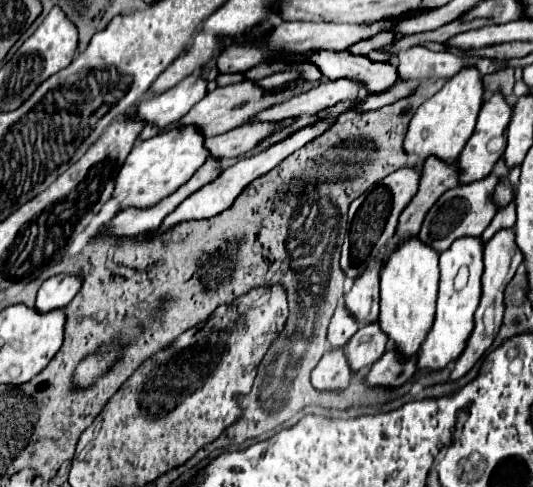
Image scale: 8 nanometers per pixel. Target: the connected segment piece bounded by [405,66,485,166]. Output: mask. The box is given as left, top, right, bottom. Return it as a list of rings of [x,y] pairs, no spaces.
[[[465,66],[451,80],[447,80],[445,86],[433,98],[429,98],[425,104],[419,106],[419,110],[415,112],[409,124],[409,132],[405,138],[405,150],[409,154],[419,156],[417,166],[421,166],[423,158],[427,158],[429,154],[435,154],[447,162],[459,158],[465,142],[473,134],[477,114],[483,104],[483,94],[485,88],[483,88],[481,72],[475,66]]]

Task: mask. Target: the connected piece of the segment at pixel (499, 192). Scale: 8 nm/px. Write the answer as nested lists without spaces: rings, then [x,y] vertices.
[[[501,178],[501,186],[495,190],[495,202],[499,206],[505,206],[511,198],[513,198],[513,192],[511,192],[511,188],[507,184],[507,178]]]

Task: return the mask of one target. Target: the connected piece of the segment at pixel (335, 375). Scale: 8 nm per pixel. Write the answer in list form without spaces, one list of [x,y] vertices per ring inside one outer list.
[[[343,348],[337,350],[327,350],[315,370],[311,372],[311,384],[321,390],[335,390],[335,388],[345,388],[351,378],[351,368],[345,356]]]

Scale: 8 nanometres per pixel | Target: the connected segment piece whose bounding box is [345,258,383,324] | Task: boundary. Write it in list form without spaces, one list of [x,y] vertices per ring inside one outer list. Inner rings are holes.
[[[375,260],[361,276],[355,278],[351,290],[345,294],[345,306],[355,314],[359,324],[369,324],[379,316],[379,272],[383,260]]]

